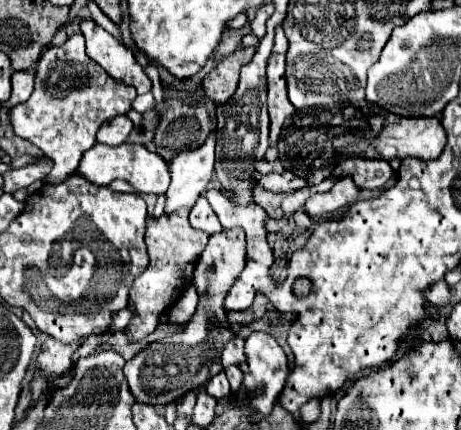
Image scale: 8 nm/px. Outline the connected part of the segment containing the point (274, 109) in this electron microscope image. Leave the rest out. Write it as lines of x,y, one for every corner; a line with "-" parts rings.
278,26
274,34
274,48
268,58
266,78
268,78
268,114
270,114
270,136
280,136
282,124
288,116
294,114
294,106
286,96
286,78
284,78
284,58
288,50
288,40
284,30

